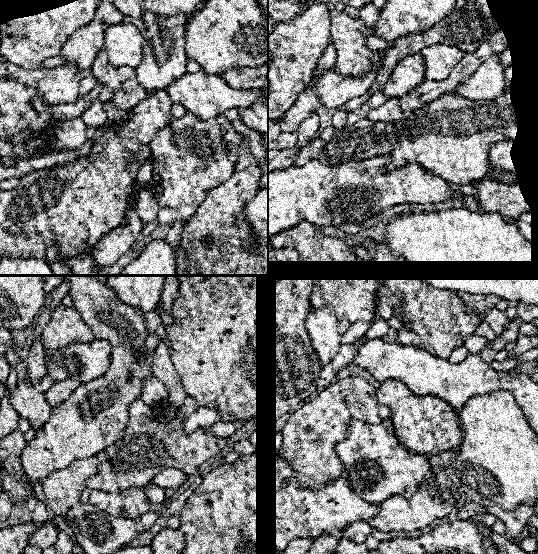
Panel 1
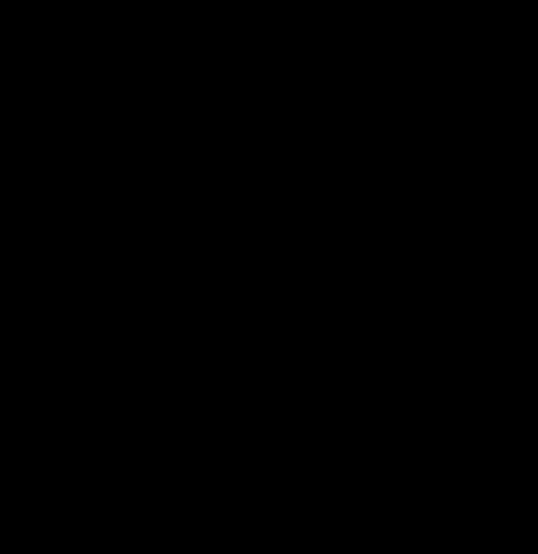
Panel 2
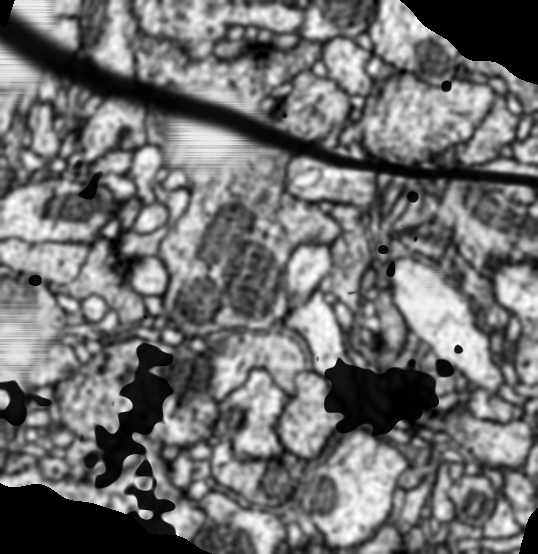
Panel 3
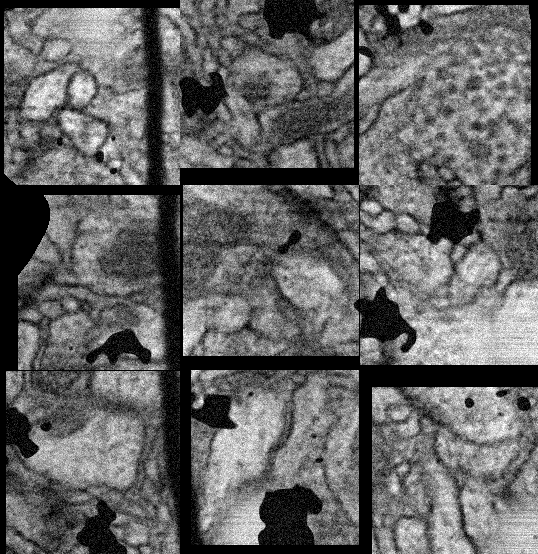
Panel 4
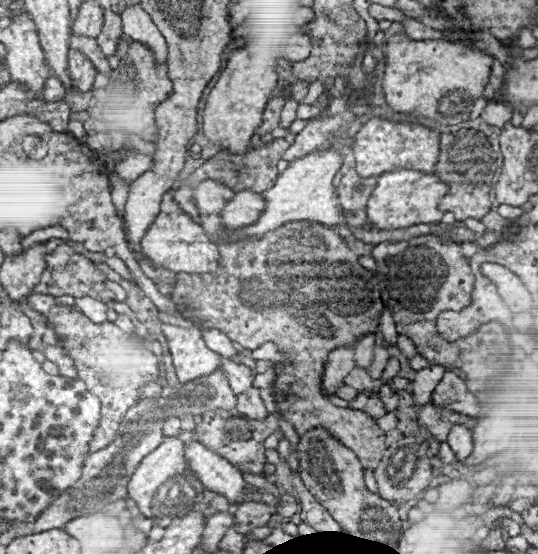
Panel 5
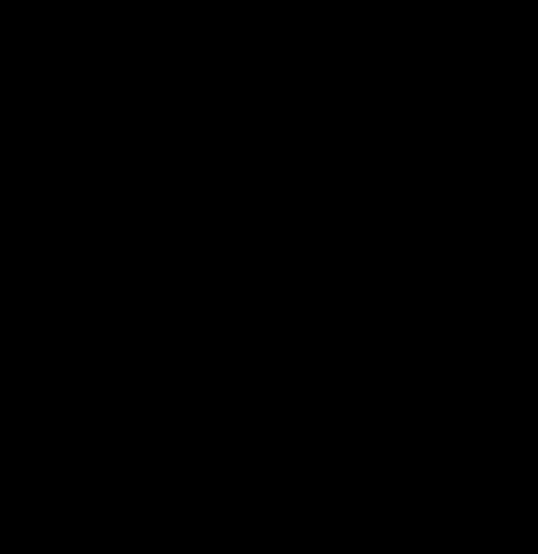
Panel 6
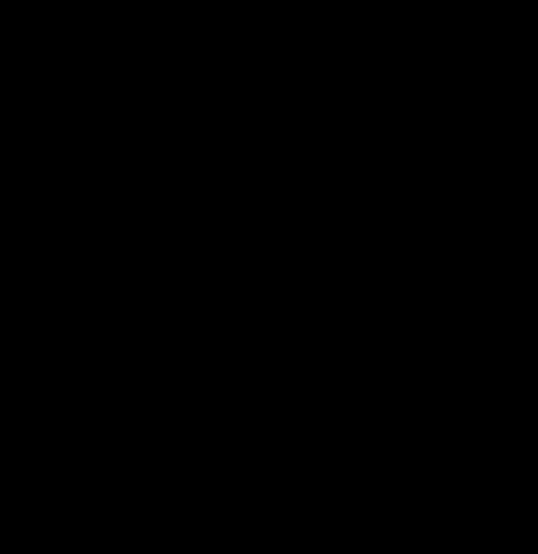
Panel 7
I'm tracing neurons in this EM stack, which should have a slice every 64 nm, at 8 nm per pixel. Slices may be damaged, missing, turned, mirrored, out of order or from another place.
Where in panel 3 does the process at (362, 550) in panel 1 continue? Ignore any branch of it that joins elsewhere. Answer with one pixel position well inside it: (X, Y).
(181, 471)

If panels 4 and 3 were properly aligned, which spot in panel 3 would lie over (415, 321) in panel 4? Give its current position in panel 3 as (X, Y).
(367, 131)

